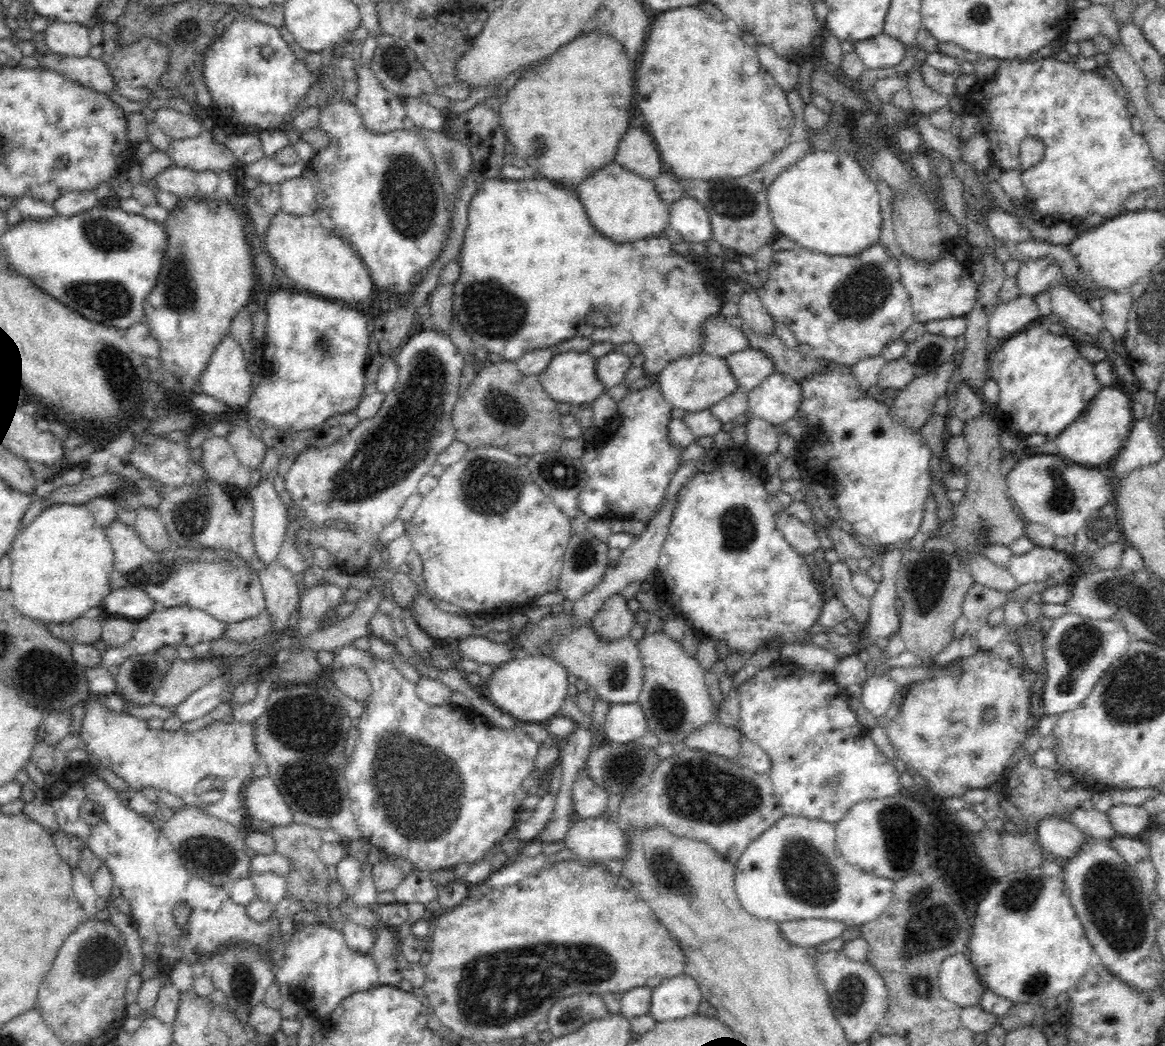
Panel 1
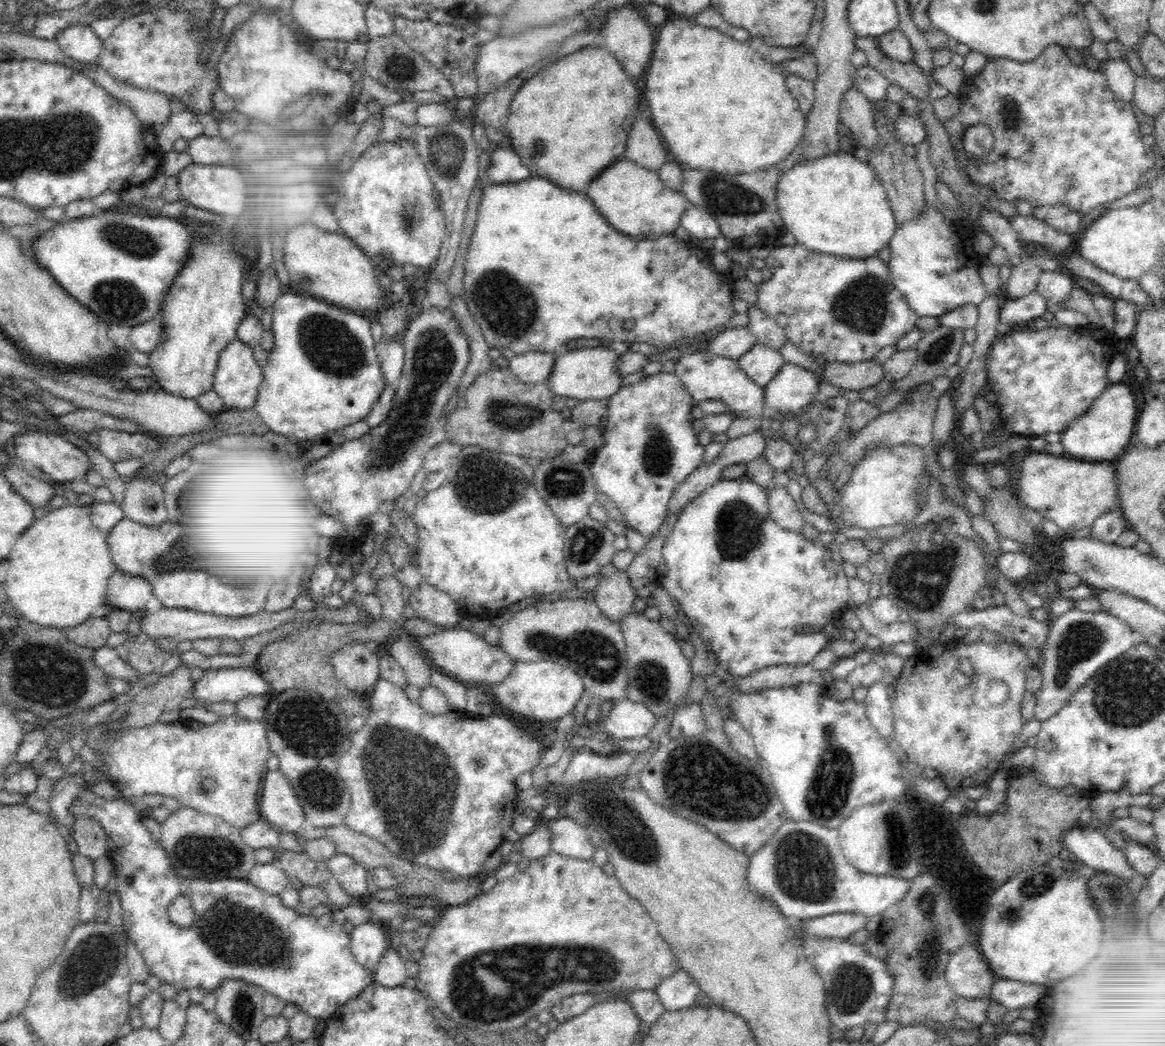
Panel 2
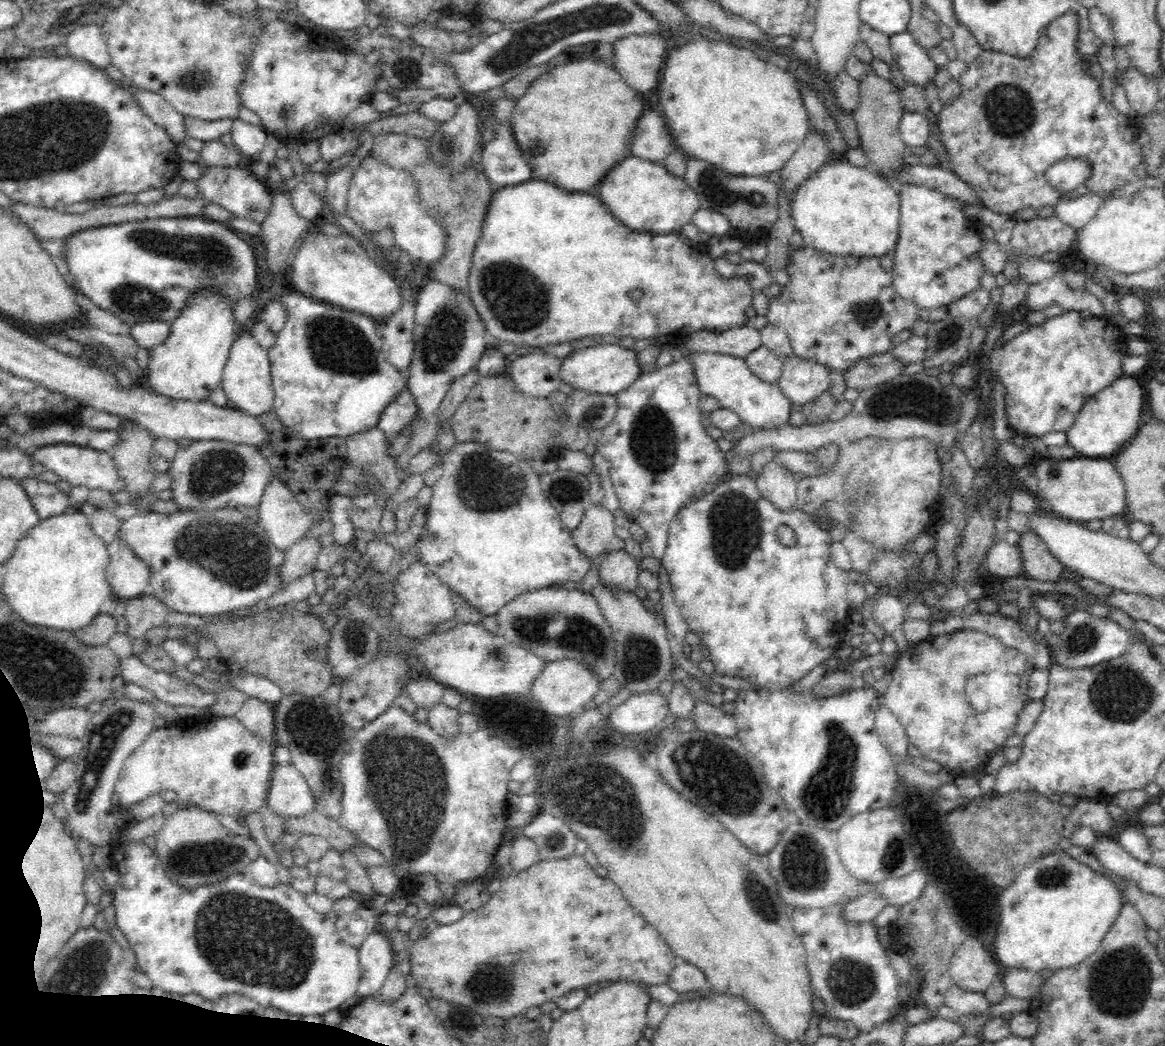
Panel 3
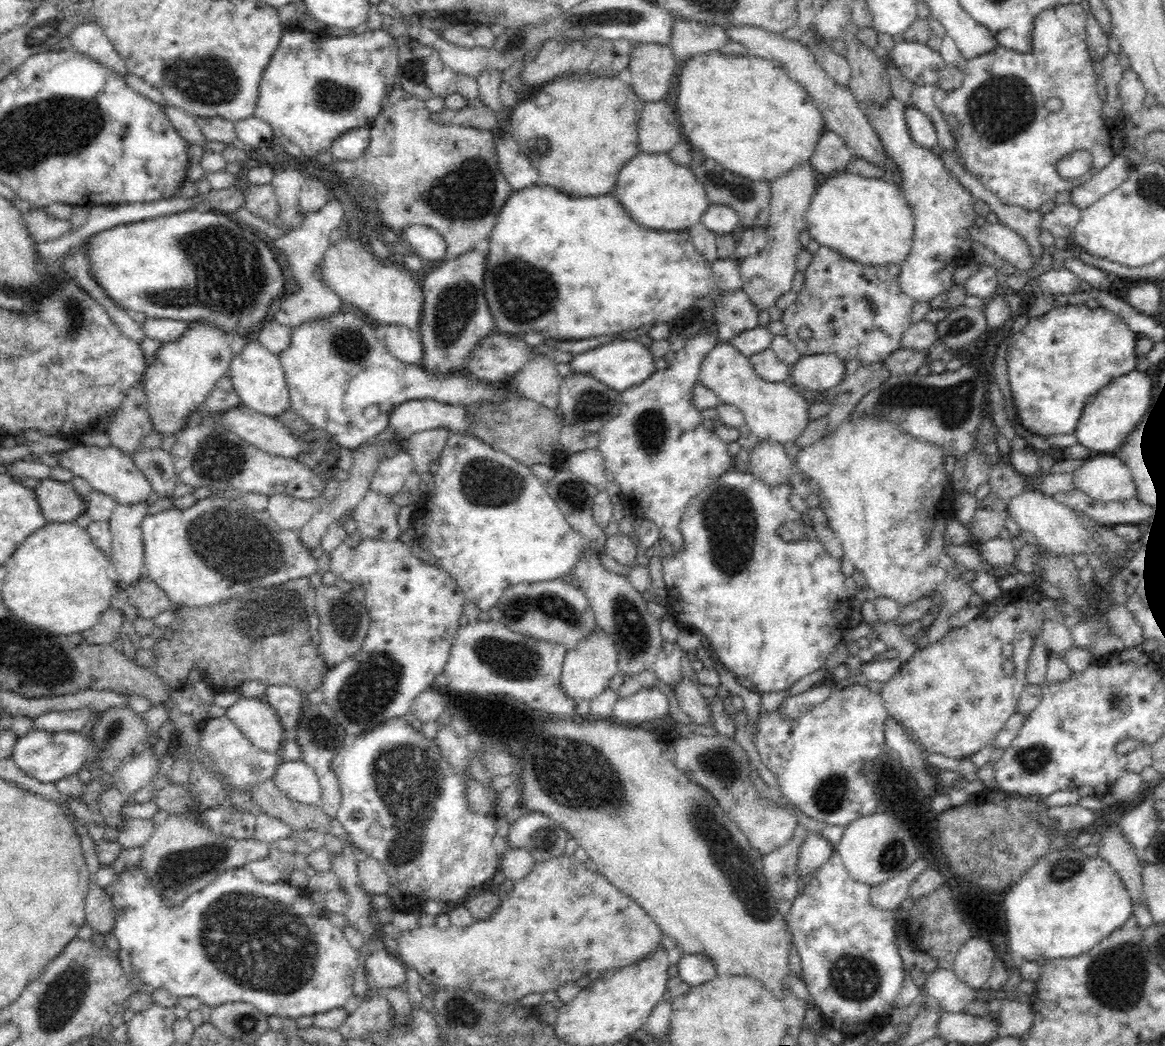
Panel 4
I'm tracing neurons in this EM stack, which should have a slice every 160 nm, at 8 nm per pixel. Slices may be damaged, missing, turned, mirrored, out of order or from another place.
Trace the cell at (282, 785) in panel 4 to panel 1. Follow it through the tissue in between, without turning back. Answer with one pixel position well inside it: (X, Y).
(263, 802)

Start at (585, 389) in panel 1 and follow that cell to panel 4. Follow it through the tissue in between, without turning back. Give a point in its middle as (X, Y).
(619, 365)

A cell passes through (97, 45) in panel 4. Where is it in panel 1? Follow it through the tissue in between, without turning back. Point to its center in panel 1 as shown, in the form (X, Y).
(65, 39)

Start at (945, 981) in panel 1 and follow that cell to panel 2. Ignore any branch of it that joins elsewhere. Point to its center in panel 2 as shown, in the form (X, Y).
(969, 975)

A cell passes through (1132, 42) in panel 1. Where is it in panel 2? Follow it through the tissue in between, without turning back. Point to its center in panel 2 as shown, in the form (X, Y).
(1159, 59)

